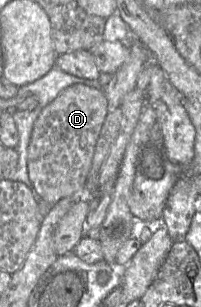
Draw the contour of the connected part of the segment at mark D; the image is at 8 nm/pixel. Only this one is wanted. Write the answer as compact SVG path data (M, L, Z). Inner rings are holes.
M85 84L70 85L48 105L34 122L28 146L27 168L31 183L46 204L84 194L95 146L108 112L102 90Z

